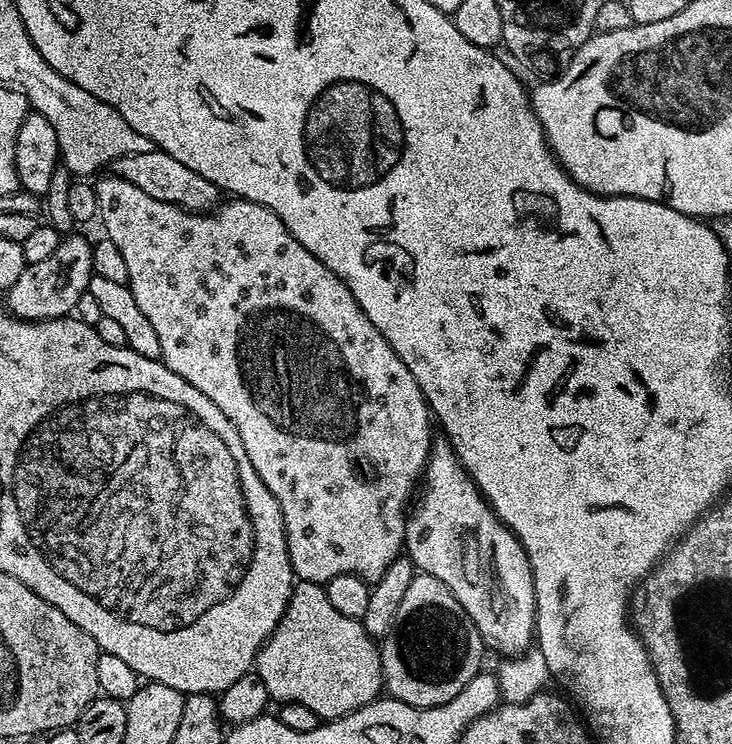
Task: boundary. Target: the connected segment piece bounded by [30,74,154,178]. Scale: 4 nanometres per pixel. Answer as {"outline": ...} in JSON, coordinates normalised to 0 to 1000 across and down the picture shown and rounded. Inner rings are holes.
{"outline":[[[85,99],[68,108],[68,116],[57,121],[55,132],[57,134],[41,141],[42,149],[57,153],[57,159],[64,159],[68,169],[74,169],[74,180],[79,180],[82,215],[100,238],[120,239],[130,226],[146,227],[169,210],[209,203],[208,188],[189,180],[189,175],[183,175],[183,169],[178,169],[178,164],[172,164],[161,148],[128,132],[123,121],[112,121],[112,116],[85,105]]]}

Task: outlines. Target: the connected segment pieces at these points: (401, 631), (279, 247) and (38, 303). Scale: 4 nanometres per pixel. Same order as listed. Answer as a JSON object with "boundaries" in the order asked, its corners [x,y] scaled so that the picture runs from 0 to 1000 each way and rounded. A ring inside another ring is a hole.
{"boundaries":[[[[570,772],[560,782],[555,800],[549,802],[549,809],[544,815],[544,825],[536,837],[536,845],[530,848],[527,859],[519,871],[519,888],[525,902],[525,925],[529,934],[538,941],[548,941],[560,949],[572,952],[592,952],[604,949],[620,938],[658,901],[656,892],[661,887],[664,867],[653,841],[631,820],[626,804],[608,785],[598,782],[598,777]]],[[[142,235],[148,237],[128,247],[137,273],[134,296],[142,300],[148,310],[143,312],[146,321],[153,323],[156,331],[167,336],[167,347],[172,347],[173,383],[183,395],[183,406],[189,406],[189,417],[205,427],[205,438],[210,438],[216,449],[219,484],[228,495],[238,497],[243,508],[254,508],[265,524],[276,524],[276,530],[281,530],[281,535],[287,535],[287,540],[292,540],[292,546],[298,546],[298,551],[314,562],[320,578],[325,578],[325,589],[331,589],[331,599],[336,599],[336,616],[342,616],[352,642],[358,642],[363,659],[374,664],[388,692],[388,716],[400,776],[406,781],[422,780],[439,788],[462,777],[464,772],[484,772],[504,782],[519,780],[530,762],[540,753],[548,751],[553,741],[555,690],[579,632],[585,628],[593,595],[592,560],[566,503],[555,497],[555,487],[549,487],[533,460],[516,449],[516,438],[505,433],[467,374],[434,352],[434,347],[429,347],[429,341],[423,341],[423,336],[418,336],[418,331],[413,331],[413,325],[407,325],[396,309],[391,309],[385,293],[380,293],[380,288],[369,284],[362,274],[317,266],[313,274],[302,273],[288,288],[255,285],[232,272],[216,272],[216,266],[205,266],[205,261],[189,255],[189,250],[172,245],[165,237]]],[[[89,316],[68,347],[33,359],[30,374],[8,394],[8,413],[16,423],[29,430],[68,430],[72,425],[92,425],[102,415],[127,370],[126,328],[104,316]]]]}

